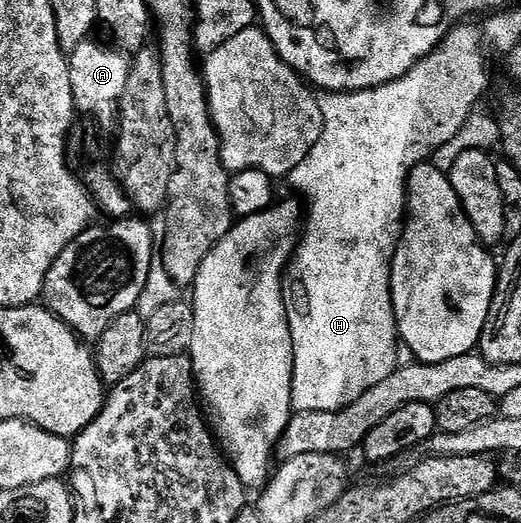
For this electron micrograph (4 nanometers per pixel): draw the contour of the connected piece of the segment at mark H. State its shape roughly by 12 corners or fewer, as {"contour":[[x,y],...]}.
{"contour":[[461,22],[402,78],[324,92],[290,181],[292,406],[342,410],[398,367],[392,257],[409,169],[488,88]]}

